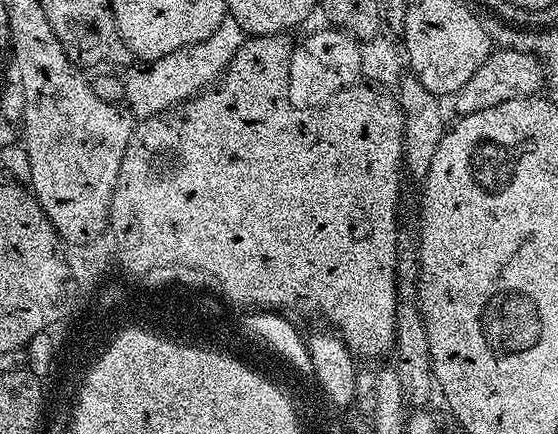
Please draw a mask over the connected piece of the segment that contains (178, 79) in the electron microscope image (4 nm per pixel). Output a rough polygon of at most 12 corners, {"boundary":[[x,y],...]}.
{"boundary":[[228,17],[195,45],[124,72],[138,120],[220,79],[247,36]]}

